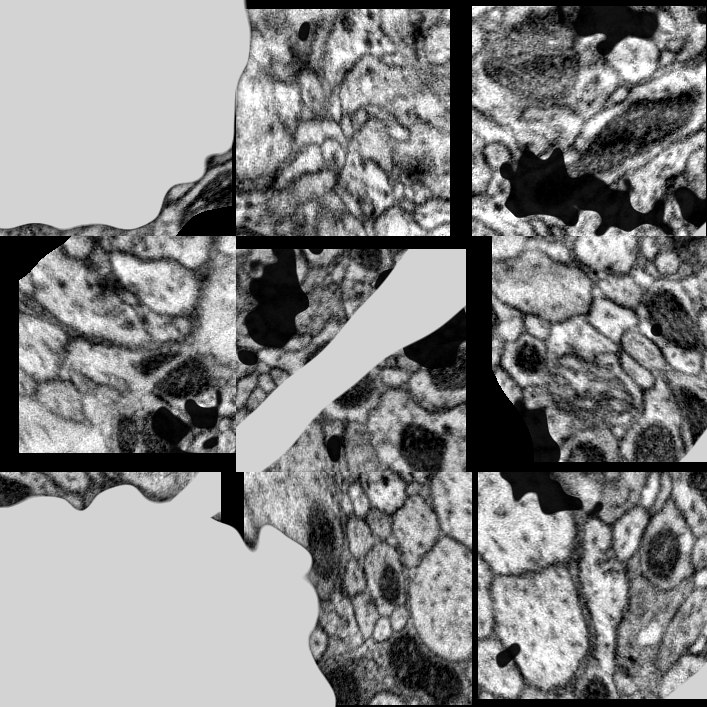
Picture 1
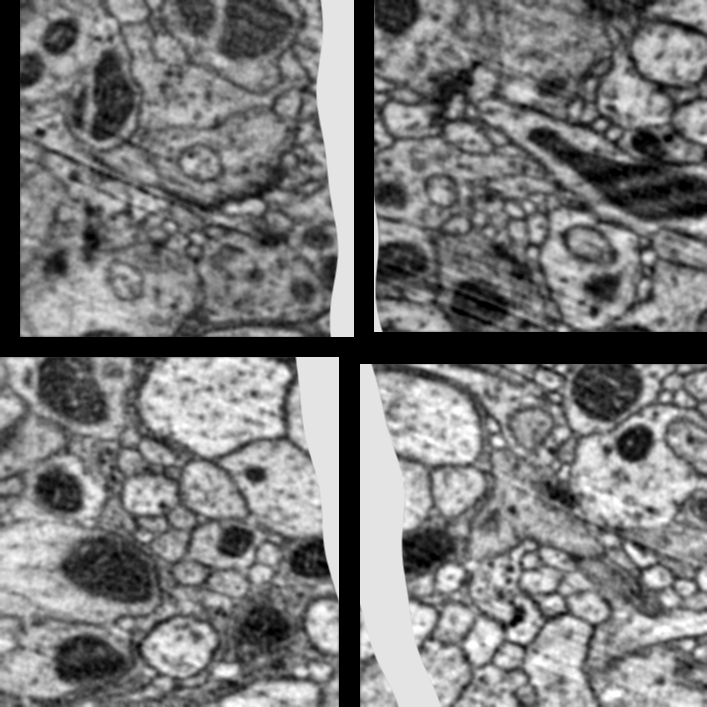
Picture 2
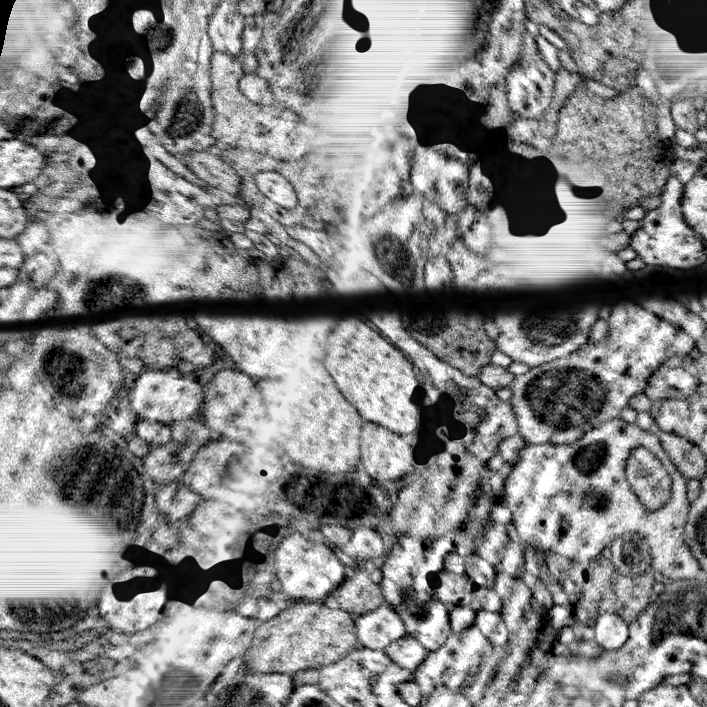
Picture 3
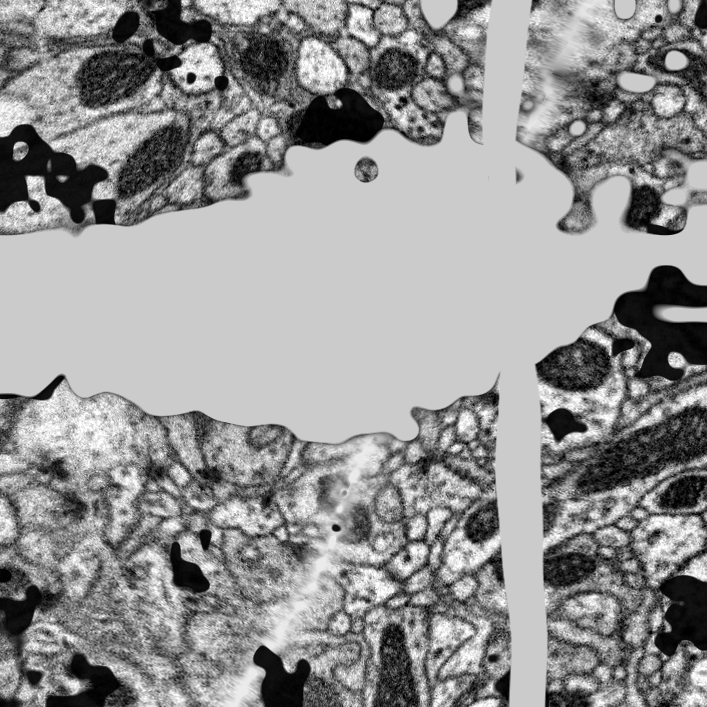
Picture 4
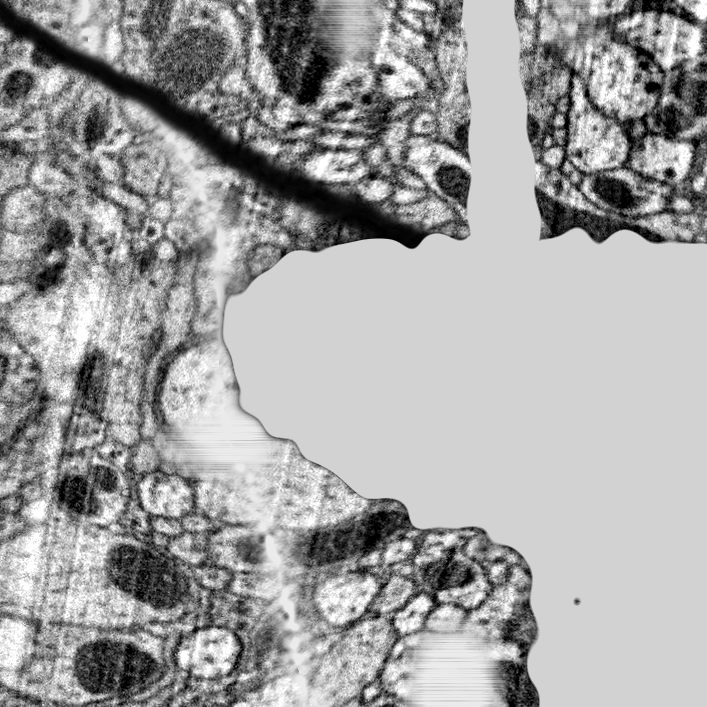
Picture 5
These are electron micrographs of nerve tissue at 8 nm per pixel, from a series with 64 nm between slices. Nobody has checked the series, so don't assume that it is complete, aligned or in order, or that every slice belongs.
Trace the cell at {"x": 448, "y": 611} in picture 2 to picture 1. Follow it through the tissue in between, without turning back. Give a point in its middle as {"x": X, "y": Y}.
{"x": 625, "y": 292}

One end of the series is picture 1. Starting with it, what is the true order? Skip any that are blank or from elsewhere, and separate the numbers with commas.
1, 4, 5, 3, 2

